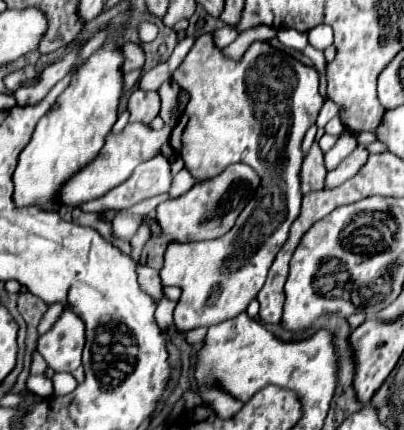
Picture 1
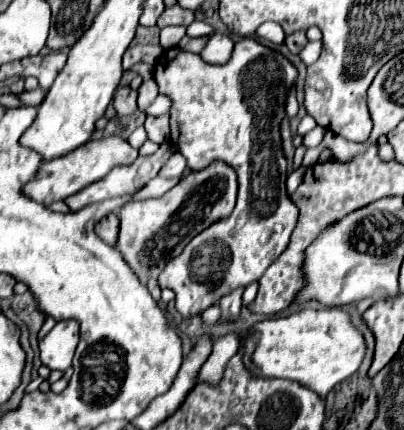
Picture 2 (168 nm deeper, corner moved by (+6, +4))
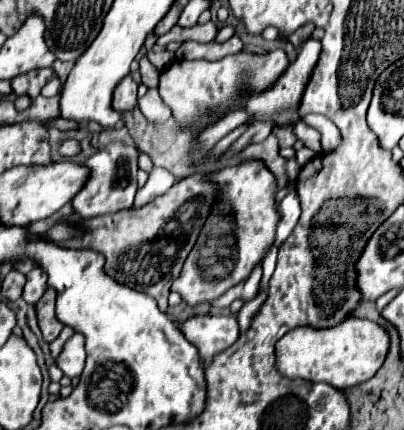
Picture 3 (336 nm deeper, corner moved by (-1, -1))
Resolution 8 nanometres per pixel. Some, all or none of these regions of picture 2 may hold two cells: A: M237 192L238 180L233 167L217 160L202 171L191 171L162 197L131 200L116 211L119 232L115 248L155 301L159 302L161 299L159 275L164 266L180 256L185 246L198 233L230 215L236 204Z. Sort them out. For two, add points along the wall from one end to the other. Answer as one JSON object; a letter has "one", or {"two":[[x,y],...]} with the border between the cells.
{"A":"one"}

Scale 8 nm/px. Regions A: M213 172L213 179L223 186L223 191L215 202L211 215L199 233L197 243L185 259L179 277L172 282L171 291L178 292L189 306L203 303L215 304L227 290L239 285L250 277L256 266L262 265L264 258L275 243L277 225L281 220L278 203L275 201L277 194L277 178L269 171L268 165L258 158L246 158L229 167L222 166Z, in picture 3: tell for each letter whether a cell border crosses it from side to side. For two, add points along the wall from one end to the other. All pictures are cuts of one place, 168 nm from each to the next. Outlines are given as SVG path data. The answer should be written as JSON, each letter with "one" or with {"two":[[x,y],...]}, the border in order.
{"A":"one"}

